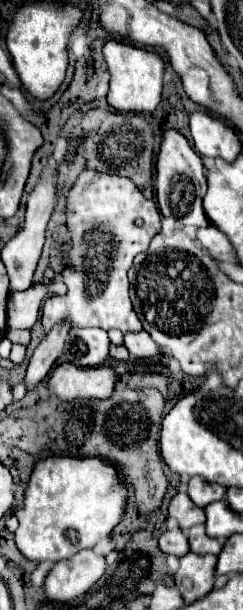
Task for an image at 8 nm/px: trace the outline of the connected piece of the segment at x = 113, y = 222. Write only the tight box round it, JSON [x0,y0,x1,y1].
[42,169,160,333]

